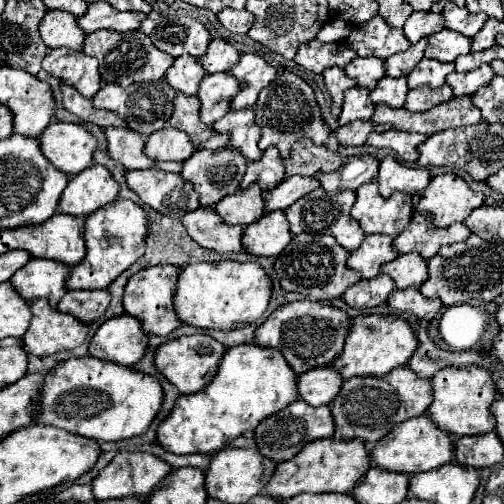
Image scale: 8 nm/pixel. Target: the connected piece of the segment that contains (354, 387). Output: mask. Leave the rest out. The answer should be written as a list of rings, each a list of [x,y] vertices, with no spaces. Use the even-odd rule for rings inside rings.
[[[408,366],[394,368],[384,378],[350,378],[350,380],[344,380],[340,394],[330,404],[332,416],[336,420],[334,438],[338,438],[338,440],[362,438],[368,444],[378,442],[400,422],[428,412],[430,404],[432,404],[430,380],[416,376]]]

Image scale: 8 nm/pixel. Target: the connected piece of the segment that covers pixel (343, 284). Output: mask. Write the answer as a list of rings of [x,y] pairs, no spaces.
[[[300,234],[290,240],[290,244],[282,250],[278,256],[274,270],[280,276],[280,284],[288,292],[300,292],[308,296],[310,300],[328,302],[332,298],[340,298],[348,286],[356,284],[360,280],[360,274],[356,270],[350,270],[346,266],[348,252],[336,242],[334,236],[328,234]]]

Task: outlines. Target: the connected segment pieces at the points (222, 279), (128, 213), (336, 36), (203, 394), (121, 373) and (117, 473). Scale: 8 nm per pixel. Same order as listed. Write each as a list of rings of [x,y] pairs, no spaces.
[[[196,262],[180,270],[174,308],[182,322],[208,330],[234,330],[256,322],[266,312],[272,280],[258,262]]]
[[[116,200],[98,212],[86,216],[86,256],[70,270],[70,290],[106,290],[124,270],[128,270],[146,248],[148,220],[146,212],[132,200]]]
[[[330,20],[328,24],[324,24],[324,28],[318,32],[318,40],[322,42],[340,42],[346,40],[350,32],[350,26],[344,24],[344,20]]]
[[[234,346],[224,354],[220,372],[208,388],[176,400],[170,416],[158,428],[158,442],[172,454],[216,454],[240,434],[254,430],[262,420],[298,400],[296,378],[276,348]]]
[[[92,356],[72,358],[58,364],[46,374],[42,388],[36,422],[52,424],[100,442],[144,434],[164,402],[162,386],[154,376]]]
[[[120,452],[114,456],[114,460],[94,478],[92,492],[96,500],[108,500],[108,498],[124,498],[124,496],[142,496],[146,498],[148,492],[156,488],[156,484],[172,472],[172,466],[164,462],[162,458],[148,454],[148,452]]]

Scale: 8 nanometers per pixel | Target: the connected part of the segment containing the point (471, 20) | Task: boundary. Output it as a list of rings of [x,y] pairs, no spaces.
[[[446,4],[444,6],[444,18],[446,18],[446,28],[456,30],[468,38],[472,38],[482,26],[484,26],[484,14],[472,14],[468,12],[468,8],[460,8],[456,4]]]

